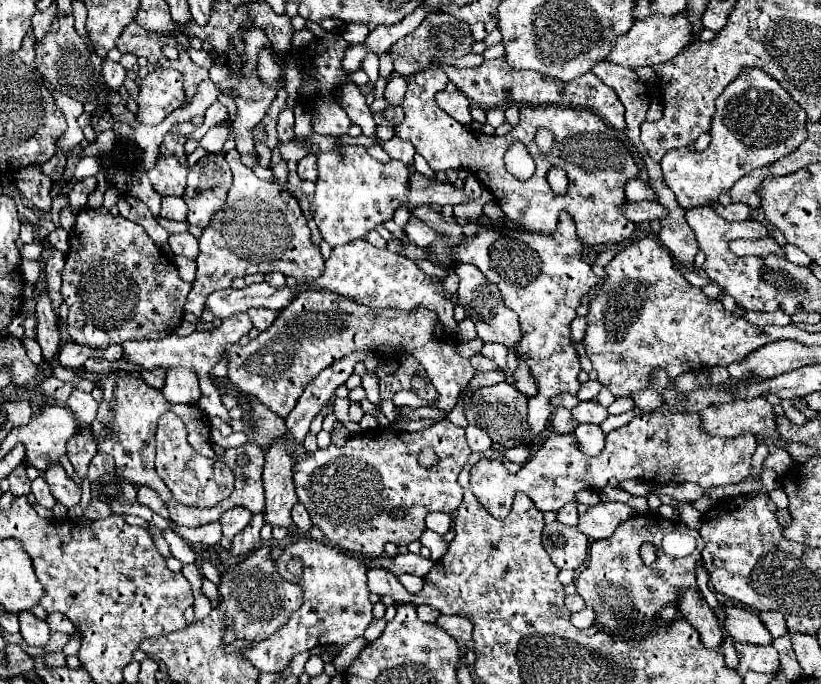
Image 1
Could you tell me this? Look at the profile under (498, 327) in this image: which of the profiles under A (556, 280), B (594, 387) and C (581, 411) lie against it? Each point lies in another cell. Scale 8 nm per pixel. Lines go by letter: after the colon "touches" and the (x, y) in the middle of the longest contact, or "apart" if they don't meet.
A: touches (500, 296)
B: apart
C: apart

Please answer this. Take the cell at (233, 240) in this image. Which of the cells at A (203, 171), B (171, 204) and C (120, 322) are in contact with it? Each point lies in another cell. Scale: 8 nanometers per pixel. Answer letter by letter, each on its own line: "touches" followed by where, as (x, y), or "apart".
A: touches (226, 191)
B: apart
C: touches (186, 297)

